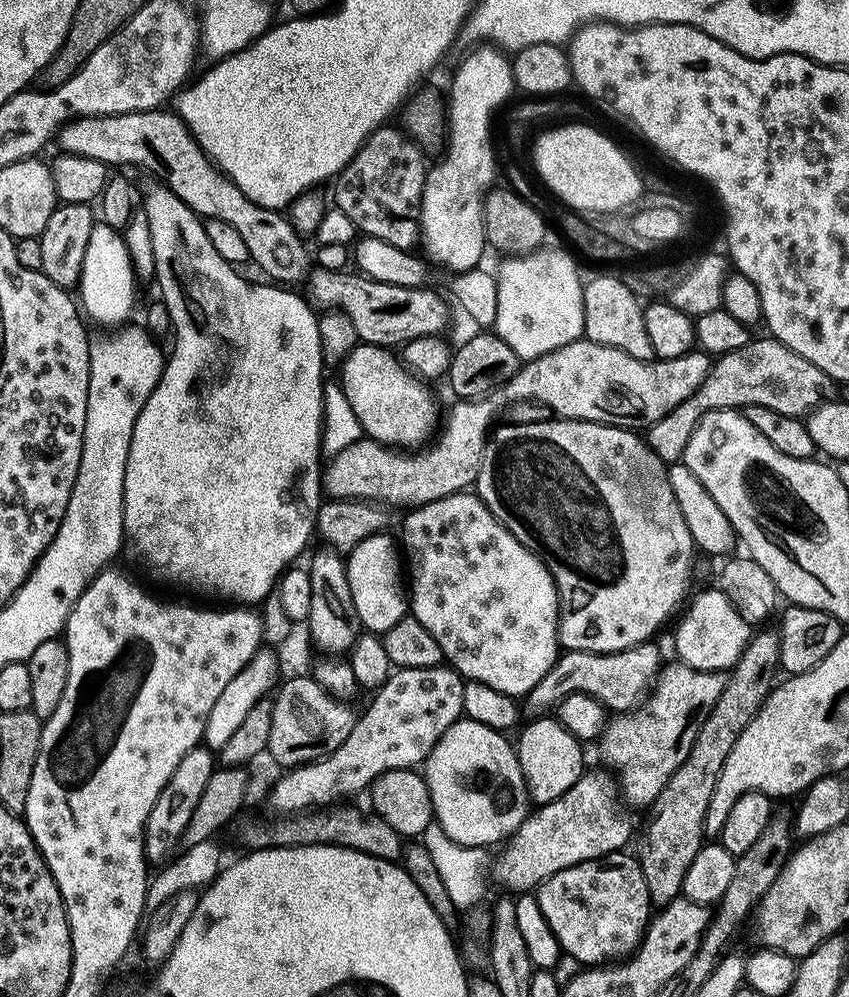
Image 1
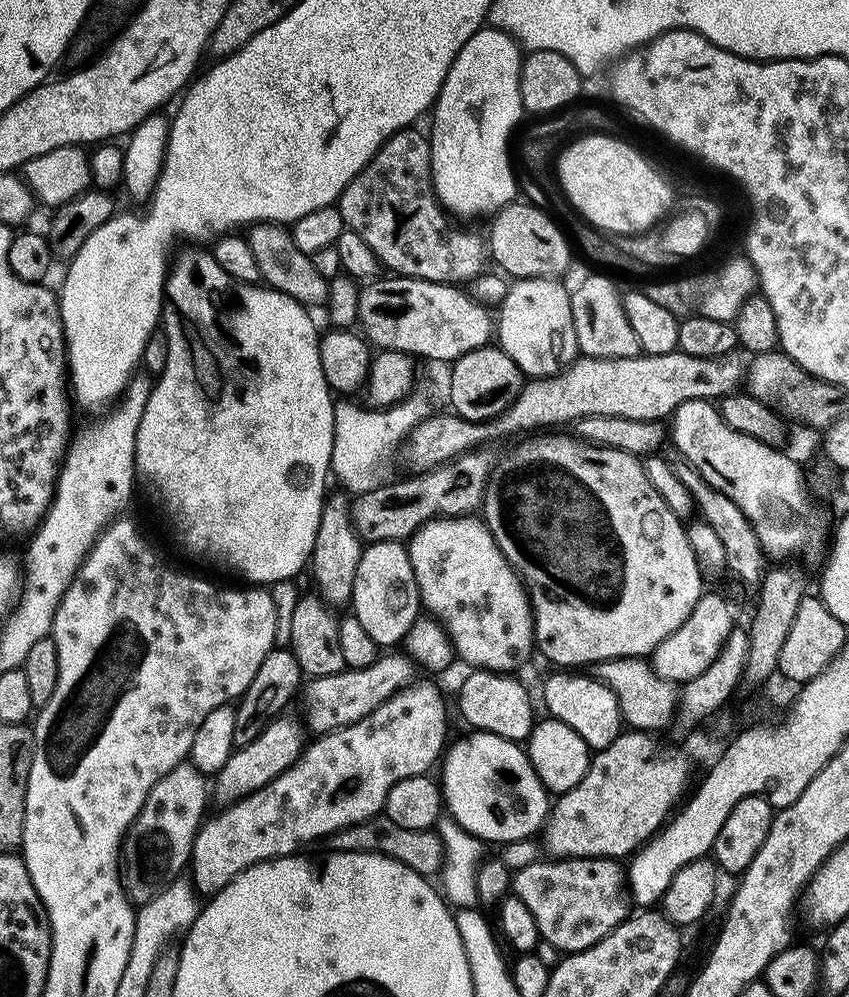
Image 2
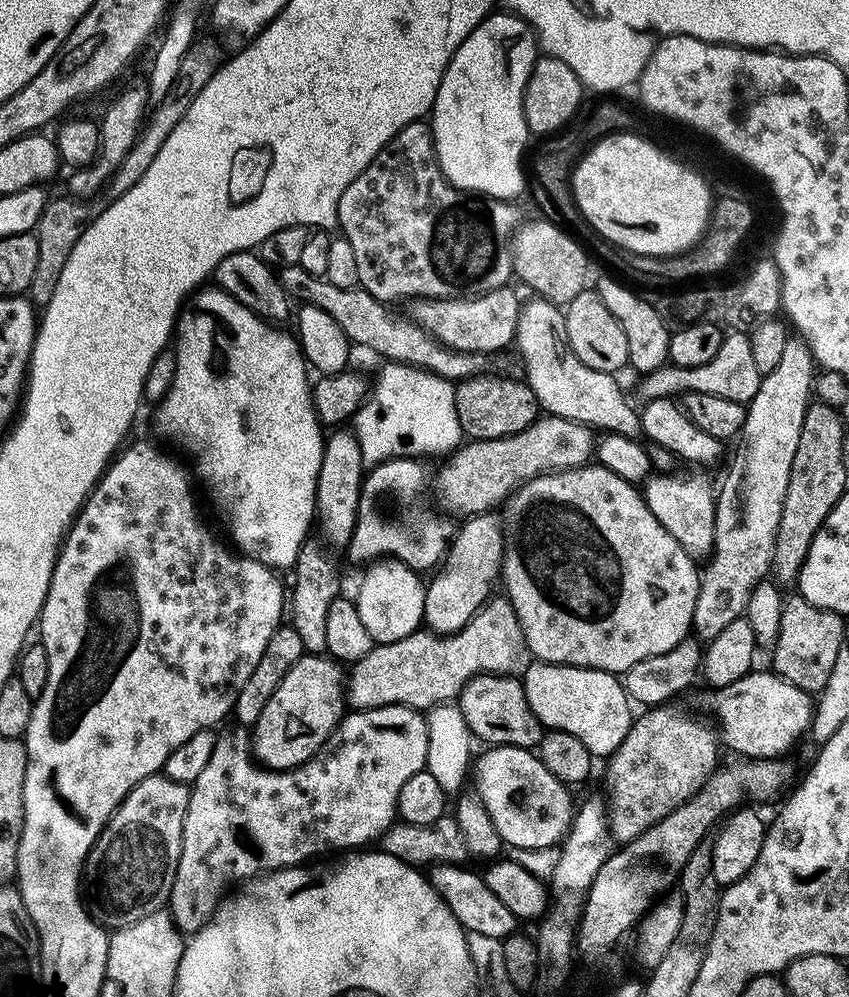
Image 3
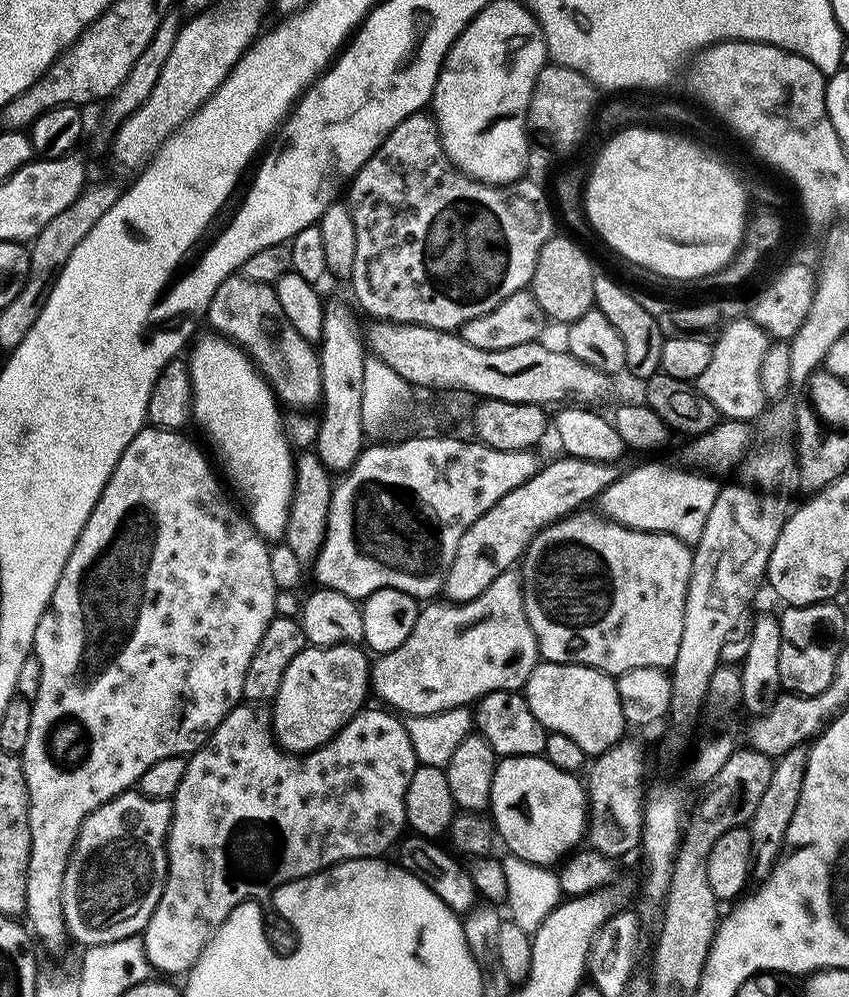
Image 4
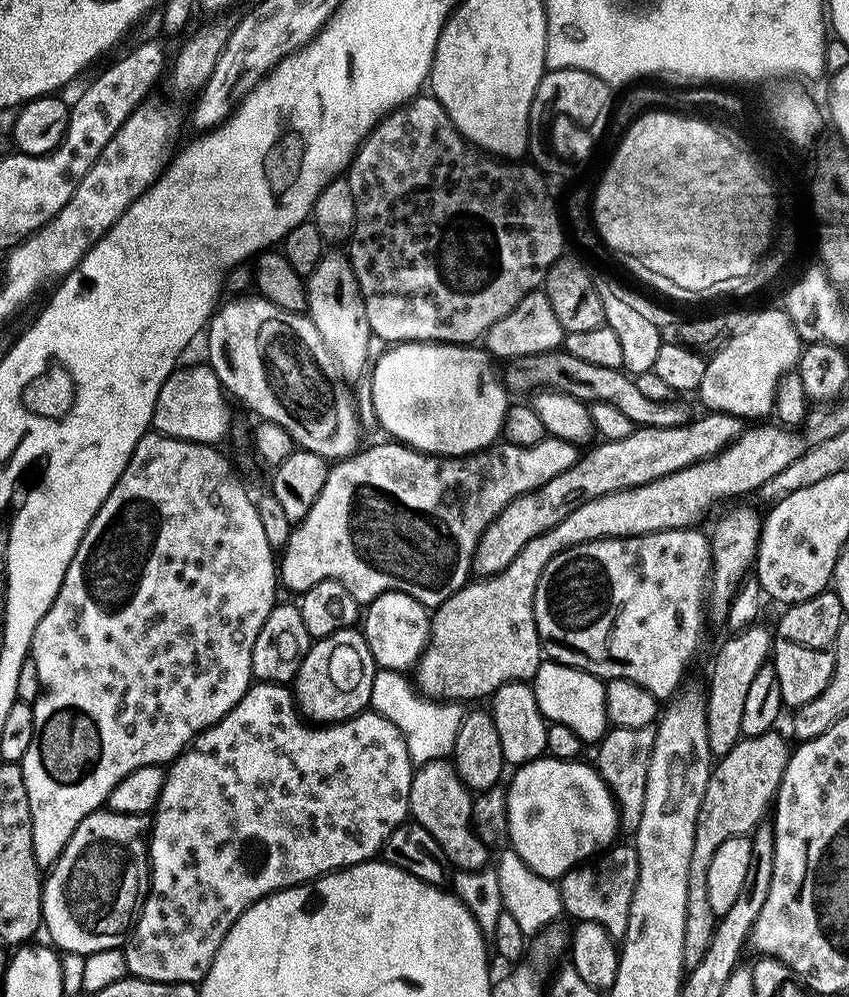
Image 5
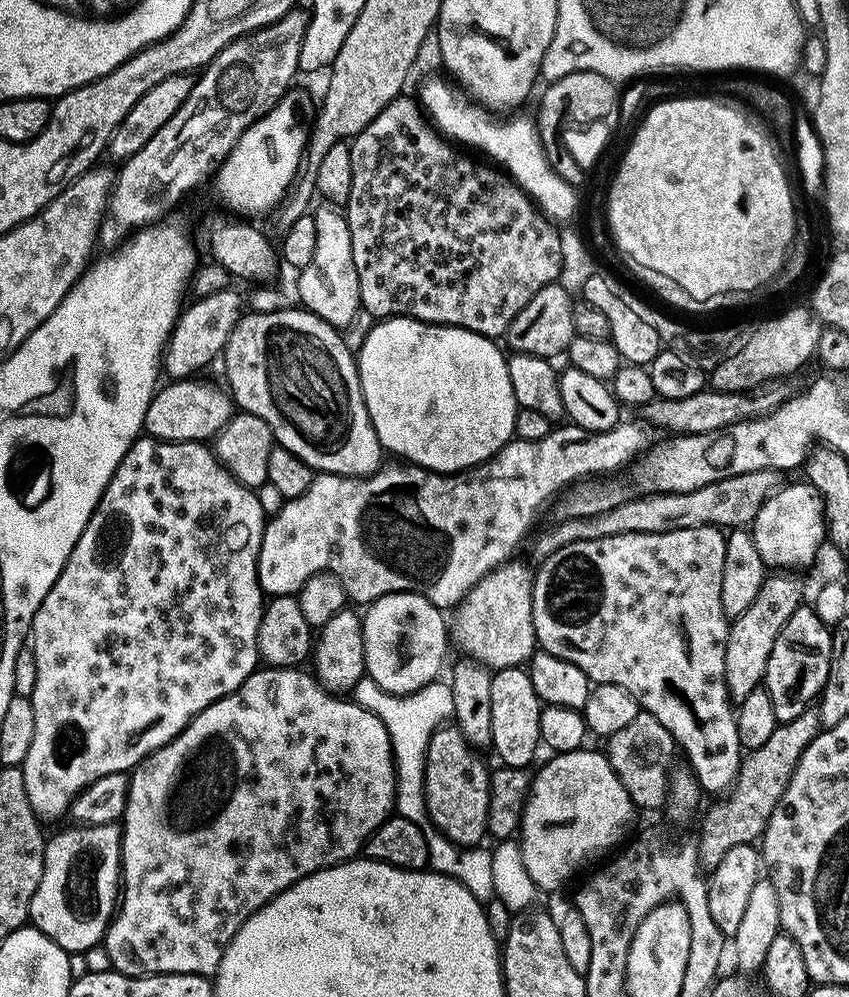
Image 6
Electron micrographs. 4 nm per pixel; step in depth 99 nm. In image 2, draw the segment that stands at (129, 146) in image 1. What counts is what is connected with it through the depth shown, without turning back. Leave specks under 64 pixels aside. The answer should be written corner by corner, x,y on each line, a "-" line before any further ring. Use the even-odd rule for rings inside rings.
253,224
247,229
246,239
254,253
254,262
258,262
260,280
267,287
275,288
305,306
327,305
329,279
315,269
311,255
295,245
292,233
287,227
278,224

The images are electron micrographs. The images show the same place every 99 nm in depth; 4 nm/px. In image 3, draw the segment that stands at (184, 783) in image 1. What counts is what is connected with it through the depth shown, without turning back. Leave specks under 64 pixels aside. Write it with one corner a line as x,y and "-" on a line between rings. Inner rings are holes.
163,774
147,776
126,794
124,801
116,808
116,813
109,818
84,861
82,873
87,895
88,892
92,895
91,907
101,924
112,930
120,929
167,905
170,890
174,886
174,874
178,870
178,858
182,854
182,830
186,822
186,808
190,806
190,796
187,784
174,782

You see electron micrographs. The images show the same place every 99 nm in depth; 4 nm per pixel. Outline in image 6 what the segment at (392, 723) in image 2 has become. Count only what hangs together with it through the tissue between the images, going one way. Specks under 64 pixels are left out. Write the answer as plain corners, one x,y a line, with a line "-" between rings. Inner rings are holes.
264,666
250,673
240,689
206,706
206,710
198,713
169,744
157,752
151,752
141,764
132,769
128,782
128,800
124,803
122,817
124,832
120,836
122,899
118,904
118,915
108,925
102,941
115,971
127,976
194,974
215,977
222,962
222,954
248,916
302,878
359,857
364,843
372,837
374,830
378,830
378,826
382,826
382,822
393,815
397,807
396,762
386,726
371,707
368,709
360,704
351,704
348,698
327,692
311,671
300,671
304,670
299,667

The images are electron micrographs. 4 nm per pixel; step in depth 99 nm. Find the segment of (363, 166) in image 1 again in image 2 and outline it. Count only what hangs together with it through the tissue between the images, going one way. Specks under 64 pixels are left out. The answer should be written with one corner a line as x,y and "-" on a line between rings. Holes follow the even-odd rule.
409,126
401,130
401,132
395,132
395,134
376,151
372,161
344,187
344,192
338,201
341,218
344,220
348,230
353,231
354,234
358,234
358,237
362,238
366,246
376,255
379,263
383,265
384,268
389,268
387,270
389,273
397,276
413,276
419,280
429,280
430,282
438,282
439,284
464,286
485,271
484,256
486,260
486,240
483,235
479,236
476,232
463,232
460,228
448,228
448,220
450,221
449,213
440,205
440,200
436,196
436,191
432,185
432,146
429,137
425,135
425,133
423,136
418,129
419,127

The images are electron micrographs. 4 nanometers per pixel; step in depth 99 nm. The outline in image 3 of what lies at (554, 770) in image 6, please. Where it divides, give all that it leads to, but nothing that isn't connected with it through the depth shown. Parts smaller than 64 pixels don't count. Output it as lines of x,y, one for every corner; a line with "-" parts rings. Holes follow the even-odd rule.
492,746
484,751
488,752
482,753
480,757
477,755
474,760
474,791
486,806
501,841
505,845
512,844
513,849
556,848
567,835
573,820
574,802
572,804
572,796
568,793
571,792
569,785
554,778
535,751
510,746

